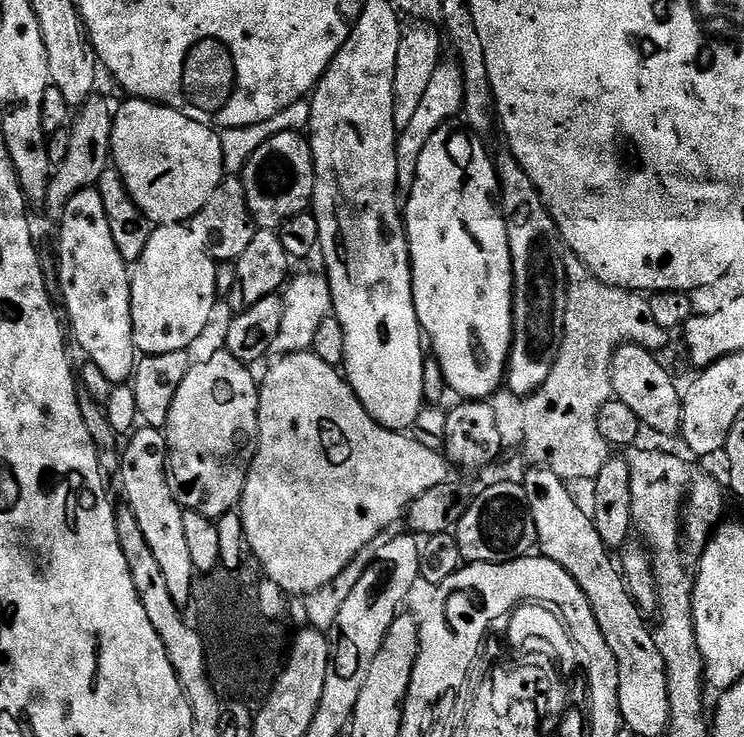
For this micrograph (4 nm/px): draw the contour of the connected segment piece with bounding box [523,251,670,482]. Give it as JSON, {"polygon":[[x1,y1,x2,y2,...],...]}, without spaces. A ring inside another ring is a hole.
{"polygon":[[564,252,566,270,566,318,564,334,560,338,560,353,556,355,550,376,537,392,523,401,524,404,524,456,529,465,545,468,565,482,596,479,599,471,610,459,610,445,598,430,598,410,613,399,612,355,624,344,637,344,649,350,664,348,670,332,654,322,648,300,639,292,615,288,602,282,573,252]]}

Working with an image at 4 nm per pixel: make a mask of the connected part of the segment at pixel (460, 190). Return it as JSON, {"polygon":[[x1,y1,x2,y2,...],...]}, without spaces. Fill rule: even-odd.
{"polygon":[[452,122,444,124,426,143,421,158,418,160,417,177,414,178,413,189,406,197,402,215,404,227,408,234,408,253,412,255,414,310,418,314,421,333,430,345,431,355,439,362,444,381,451,391,456,391,464,400,488,400,505,383,508,355,512,349,512,259,510,258,510,242,508,241,504,214,500,211,498,203,500,180,496,176,493,157,491,155,488,157,488,152,478,137,471,136,466,129,455,128,454,125,456,124]]}

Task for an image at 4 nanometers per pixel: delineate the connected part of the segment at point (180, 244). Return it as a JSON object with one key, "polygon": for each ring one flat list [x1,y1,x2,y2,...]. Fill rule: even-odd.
{"polygon":[[187,223,161,224,153,227,150,242,146,242,146,250,142,258,131,265,132,277,132,333,137,353,153,356,154,354,170,354,191,349,191,344,203,334,212,320,212,311,216,308,216,270,218,264,202,250]]}

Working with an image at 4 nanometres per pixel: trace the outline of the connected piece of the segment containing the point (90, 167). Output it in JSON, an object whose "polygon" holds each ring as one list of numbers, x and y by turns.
{"polygon":[[100,94,89,96,87,102,73,117,69,132,70,149,66,158,57,165,51,178,50,186,47,188,45,209,52,221,58,222,64,213,65,206,69,204,70,198,82,189,95,187,104,172,109,169,112,149,112,128,114,110,112,106,100,97]]}

